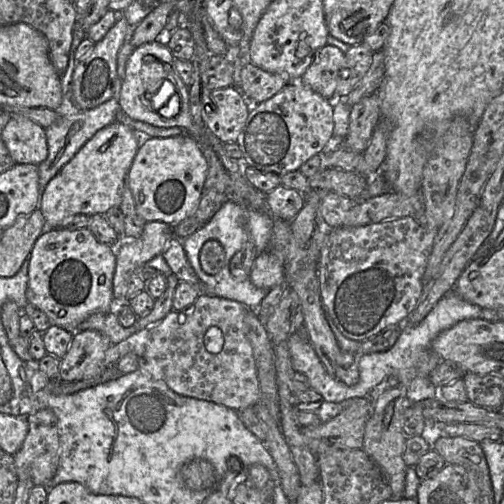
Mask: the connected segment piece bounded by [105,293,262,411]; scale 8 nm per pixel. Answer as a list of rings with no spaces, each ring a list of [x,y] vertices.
[[[200,293],[193,304],[177,311],[172,309],[160,322],[135,332],[106,351],[105,367],[115,366],[127,353],[137,356],[139,369],[154,380],[164,381],[170,389],[183,396],[207,400],[234,410],[255,406],[262,401],[252,346],[245,333],[244,318],[248,308],[237,301]]]

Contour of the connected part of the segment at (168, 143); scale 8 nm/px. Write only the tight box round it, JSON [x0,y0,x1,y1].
[128,132,208,226]

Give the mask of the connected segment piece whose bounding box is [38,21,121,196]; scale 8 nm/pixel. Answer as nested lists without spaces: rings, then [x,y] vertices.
[[[77,21],[73,30],[72,45],[69,54],[68,67],[61,77],[62,103],[55,110],[58,113],[58,119],[46,128],[46,137],[48,142],[48,156],[38,165],[40,196],[48,182],[62,169],[62,167],[71,160],[71,158],[80,150],[80,148],[92,138],[100,129],[116,121],[116,113],[121,108],[119,99],[112,97],[108,101],[92,109],[79,108],[73,99],[72,77],[76,67],[75,53],[81,42],[87,37],[87,32]]]

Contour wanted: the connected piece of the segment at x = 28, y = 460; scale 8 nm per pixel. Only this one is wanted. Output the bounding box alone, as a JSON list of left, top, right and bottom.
[13,409,59,486]

